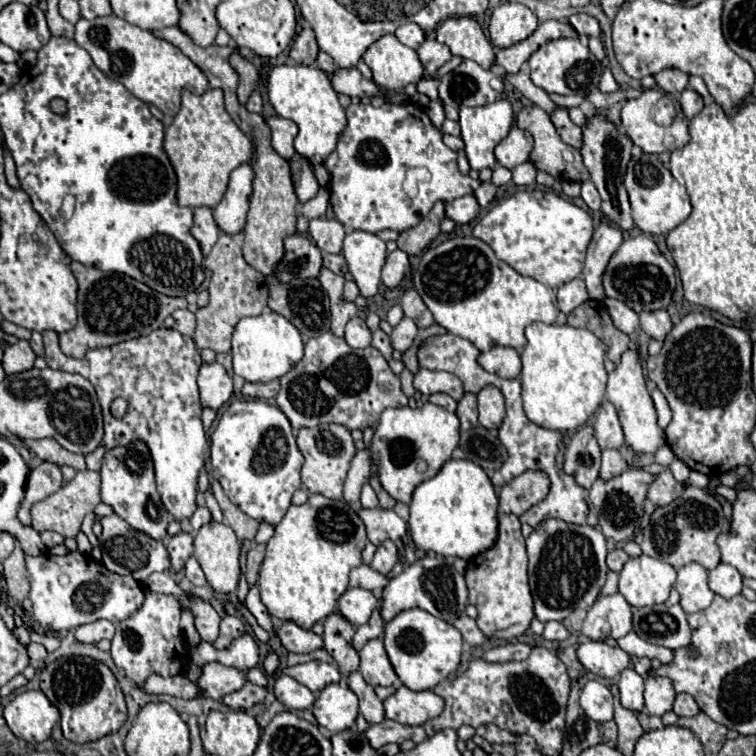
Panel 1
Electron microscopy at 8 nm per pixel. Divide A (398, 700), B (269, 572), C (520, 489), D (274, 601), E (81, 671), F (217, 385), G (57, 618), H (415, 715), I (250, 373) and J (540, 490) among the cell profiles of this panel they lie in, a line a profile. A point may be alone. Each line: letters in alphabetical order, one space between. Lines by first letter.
A H
B D
C J
E
F
G
I

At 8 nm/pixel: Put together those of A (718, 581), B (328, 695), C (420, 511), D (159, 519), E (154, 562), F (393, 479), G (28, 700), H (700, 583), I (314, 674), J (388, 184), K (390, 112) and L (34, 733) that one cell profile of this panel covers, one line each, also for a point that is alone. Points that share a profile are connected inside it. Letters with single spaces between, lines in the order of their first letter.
A
B
C
D
E
F
G L
H
I
J K

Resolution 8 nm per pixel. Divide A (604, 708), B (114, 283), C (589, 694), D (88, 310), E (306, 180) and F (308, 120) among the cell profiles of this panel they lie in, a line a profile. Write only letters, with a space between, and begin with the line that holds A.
A C
B D
E
F

